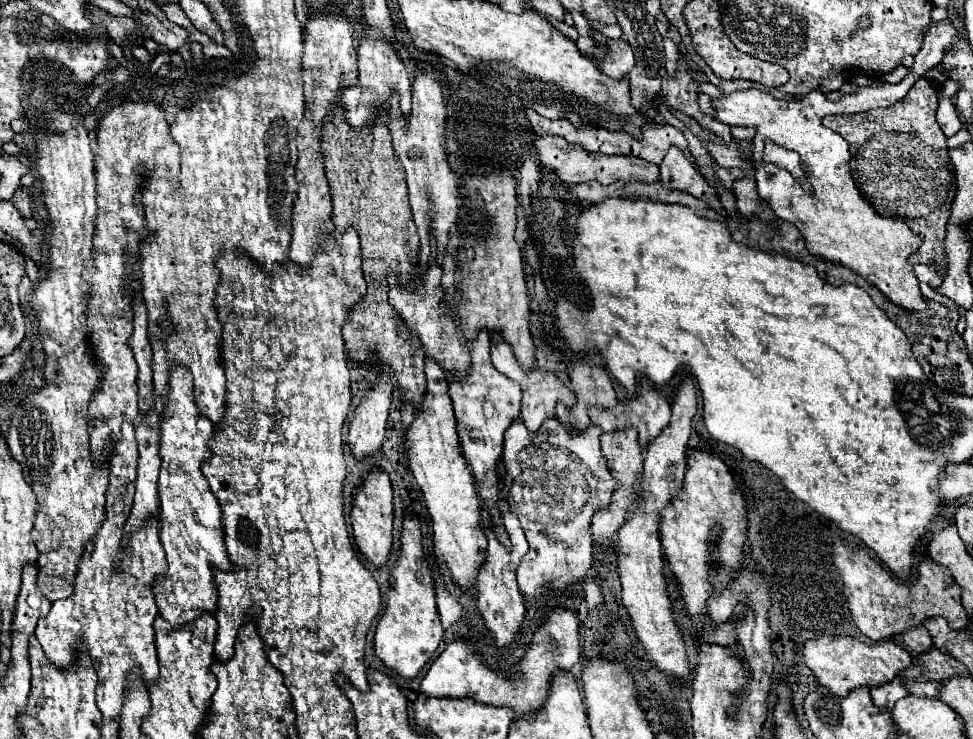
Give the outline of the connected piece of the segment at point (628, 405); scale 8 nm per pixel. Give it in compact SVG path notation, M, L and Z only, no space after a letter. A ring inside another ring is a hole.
M643 379L641 385L639 385L639 395L637 397L629 397L627 401L619 403L615 409L597 409L593 407L589 411L589 417L591 421L605 433L609 431L619 431L619 429L637 429L637 435L639 435L639 445L641 449L645 451L645 447L649 445L651 439L655 439L663 427L669 423L669 417L671 417L671 407L667 403L667 399L663 395L659 395L659 391L655 391L655 387L651 385L649 379Z

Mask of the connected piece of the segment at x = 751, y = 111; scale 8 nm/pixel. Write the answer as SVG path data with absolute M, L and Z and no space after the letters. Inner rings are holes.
M947 19L935 23L925 35L921 51L915 55L911 73L901 83L863 87L855 95L845 95L835 103L827 101L823 93L809 93L803 101L787 103L759 89L735 91L729 95L721 95L713 101L717 121L729 127L753 127L757 131L751 149L757 193L763 201L769 203L769 207L781 221L793 223L801 231L807 249L821 259L843 265L849 271L861 275L871 285L875 285L889 301L911 311L921 311L927 307L919 291L919 281L913 273L913 267L907 261L907 257L921 245L921 239L903 221L877 215L877 211L863 199L849 173L851 155L847 141L835 131L823 127L821 119L825 115L859 113L893 105L903 97L903 93L907 93L913 87L913 83L921 75L925 75L931 67L941 63L943 49L949 43L953 43L955 35L957 31L949 25ZM765 141L773 141L775 145L781 145L789 151L797 151L801 155L801 165L807 175L807 181L811 183L811 191L805 191L799 185L799 181L795 181L785 169L763 161Z

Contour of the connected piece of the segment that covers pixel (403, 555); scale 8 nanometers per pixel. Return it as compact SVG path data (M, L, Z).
M415 515L405 517L403 533L401 533L401 553L399 553L399 561L391 569L391 577L393 583L387 599L387 609L375 633L375 655L397 677L411 681L421 671L421 667L431 659L431 655L437 651L443 637L443 627L435 603L433 573L423 555L421 529Z

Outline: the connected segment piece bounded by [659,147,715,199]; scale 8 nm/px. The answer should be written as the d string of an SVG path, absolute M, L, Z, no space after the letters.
M679 147L667 151L659 169L661 169L661 183L669 189L687 191L697 199L701 199L707 193L715 195L715 189L709 187L709 183L691 165L691 161L685 157L685 153Z

